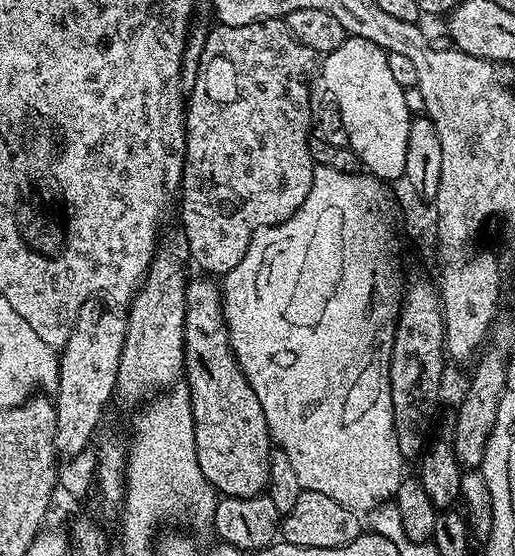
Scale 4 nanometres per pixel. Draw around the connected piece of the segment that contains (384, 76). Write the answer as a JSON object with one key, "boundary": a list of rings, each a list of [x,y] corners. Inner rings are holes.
{"boundary":[[[347,35],[347,38],[336,50],[324,56],[320,64],[320,76],[338,107],[338,116],[342,119],[342,128],[346,131],[345,143],[357,154],[361,167],[383,182],[401,181],[406,175],[404,170],[404,154],[408,154],[408,130],[412,119],[410,104],[406,101],[407,89],[396,82],[388,66],[387,52],[376,42],[368,42],[368,38]]]}

